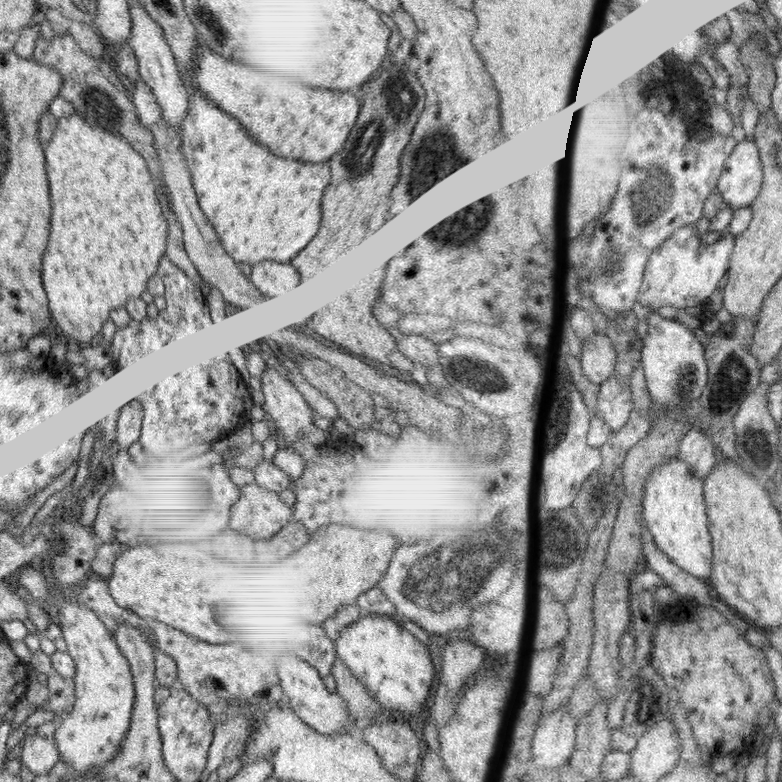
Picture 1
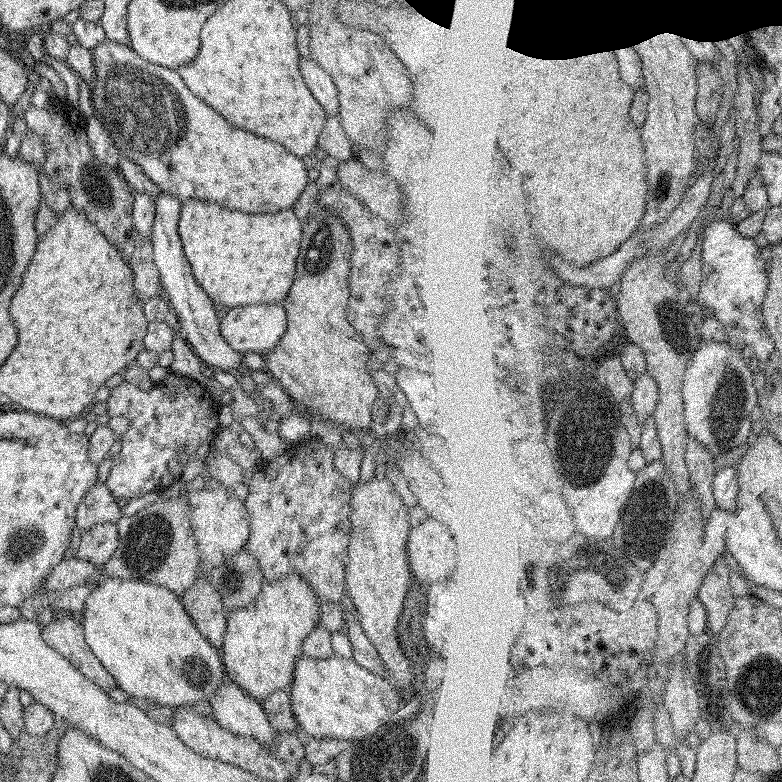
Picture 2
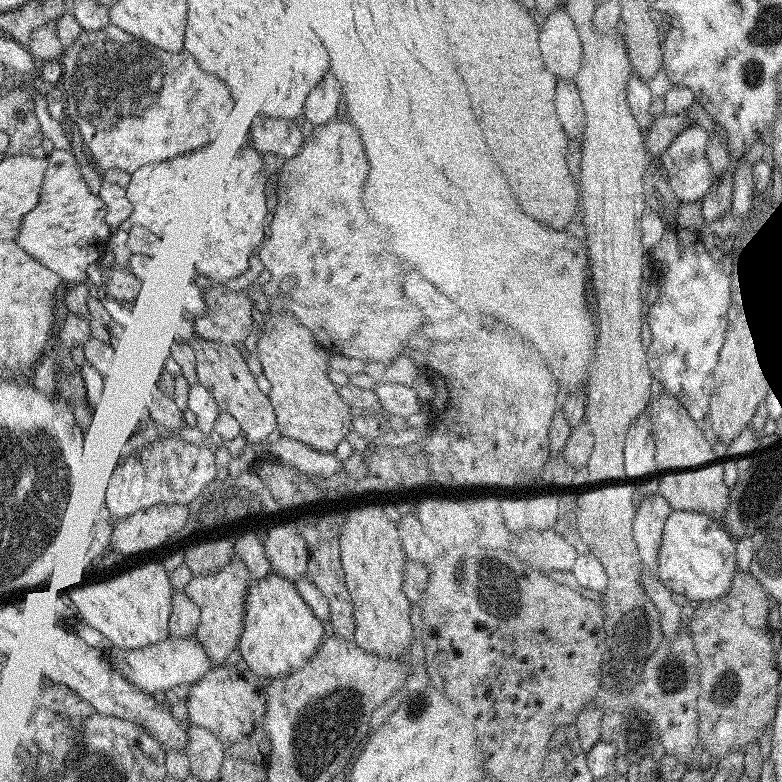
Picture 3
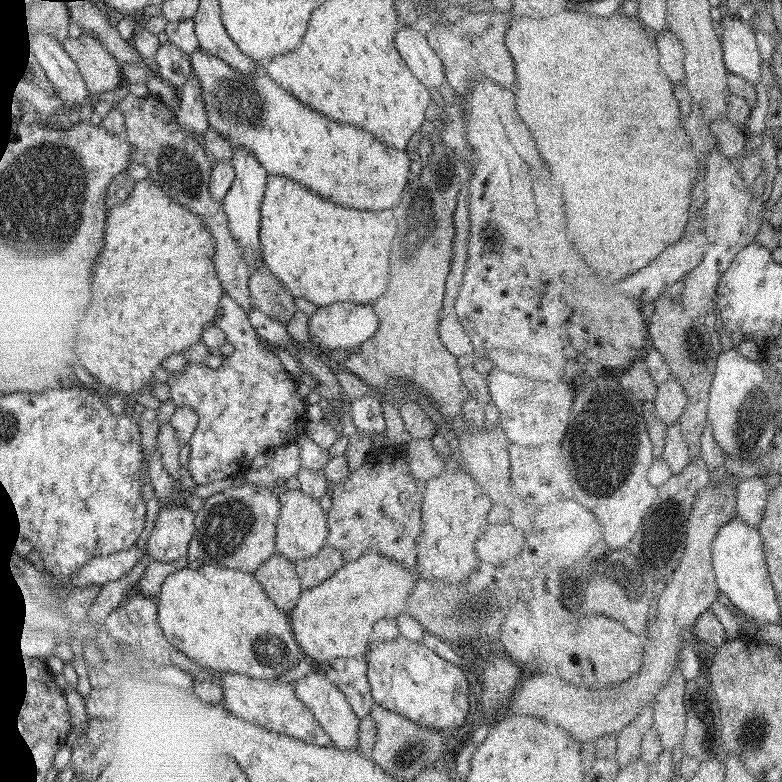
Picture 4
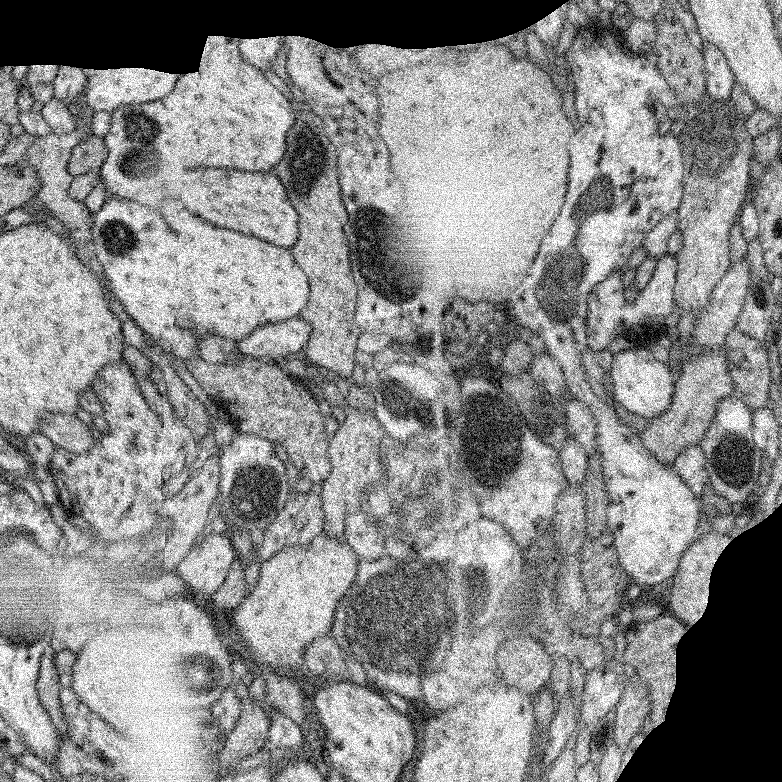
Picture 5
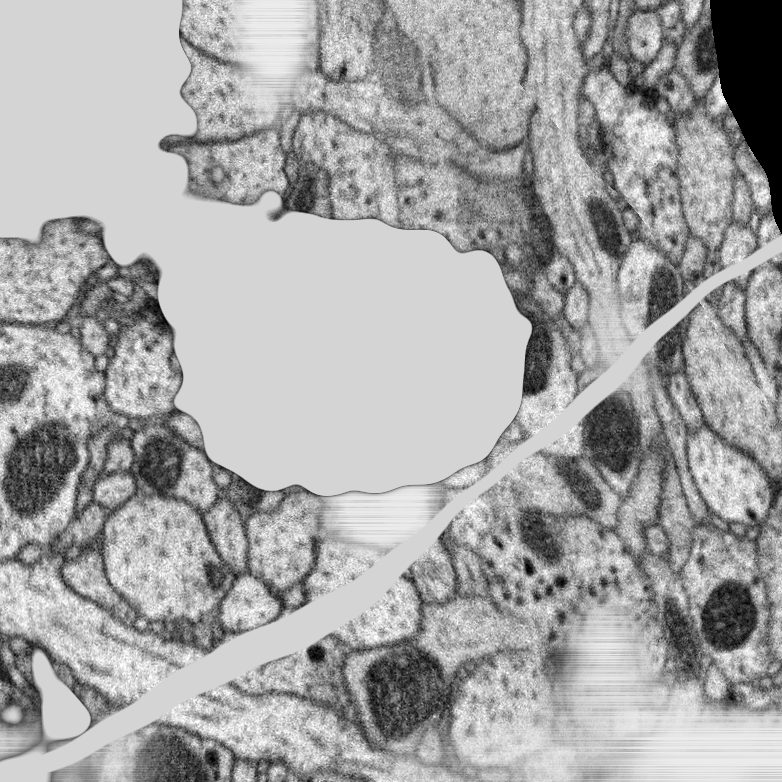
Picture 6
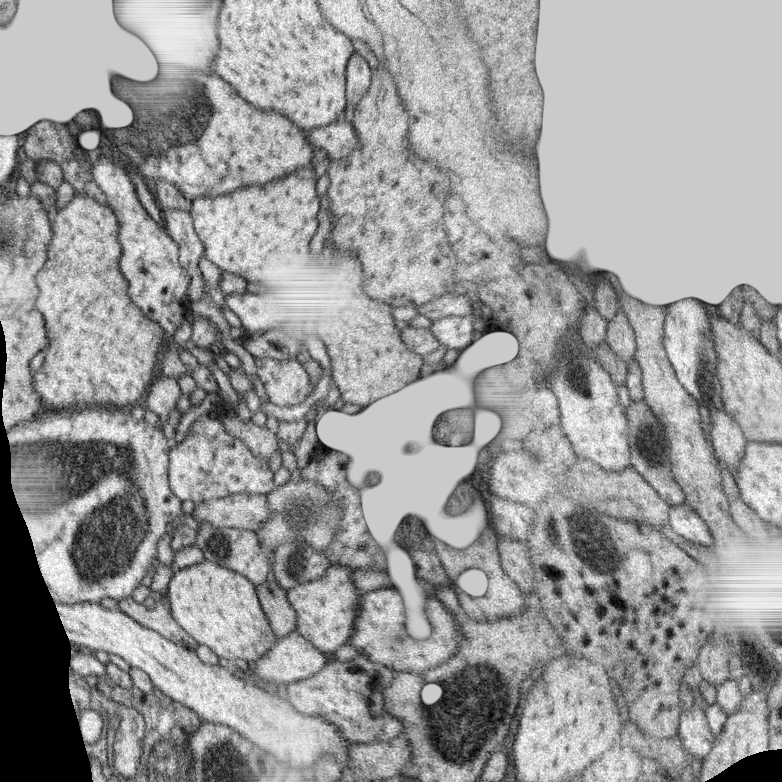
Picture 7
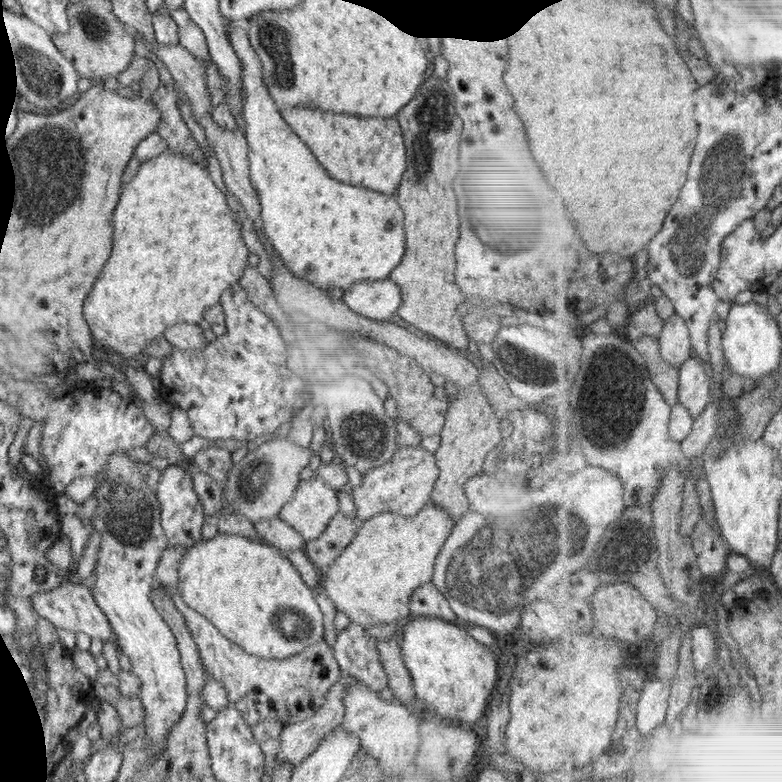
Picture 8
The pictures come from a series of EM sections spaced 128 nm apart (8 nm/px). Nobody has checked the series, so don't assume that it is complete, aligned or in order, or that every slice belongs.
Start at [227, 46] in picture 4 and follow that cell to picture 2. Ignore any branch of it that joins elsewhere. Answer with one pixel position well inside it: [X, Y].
[113, 21]

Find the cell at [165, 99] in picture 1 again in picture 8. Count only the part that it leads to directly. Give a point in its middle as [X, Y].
[201, 2]

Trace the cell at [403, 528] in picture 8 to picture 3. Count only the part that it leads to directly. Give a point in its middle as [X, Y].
[220, 598]

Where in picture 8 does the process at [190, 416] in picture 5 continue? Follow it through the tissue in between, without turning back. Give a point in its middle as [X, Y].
[257, 289]

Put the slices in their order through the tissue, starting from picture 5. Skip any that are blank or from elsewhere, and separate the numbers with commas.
5, 8, 1, 4, 2, 6, 7, 3

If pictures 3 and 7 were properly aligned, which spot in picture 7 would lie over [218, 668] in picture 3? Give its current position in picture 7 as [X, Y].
[323, 666]

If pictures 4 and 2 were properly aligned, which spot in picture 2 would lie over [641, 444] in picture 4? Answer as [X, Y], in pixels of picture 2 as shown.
[620, 428]

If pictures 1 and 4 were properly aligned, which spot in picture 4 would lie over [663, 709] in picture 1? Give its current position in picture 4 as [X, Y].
[716, 732]

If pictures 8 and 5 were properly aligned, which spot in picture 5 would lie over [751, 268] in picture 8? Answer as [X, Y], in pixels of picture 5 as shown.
[626, 317]

